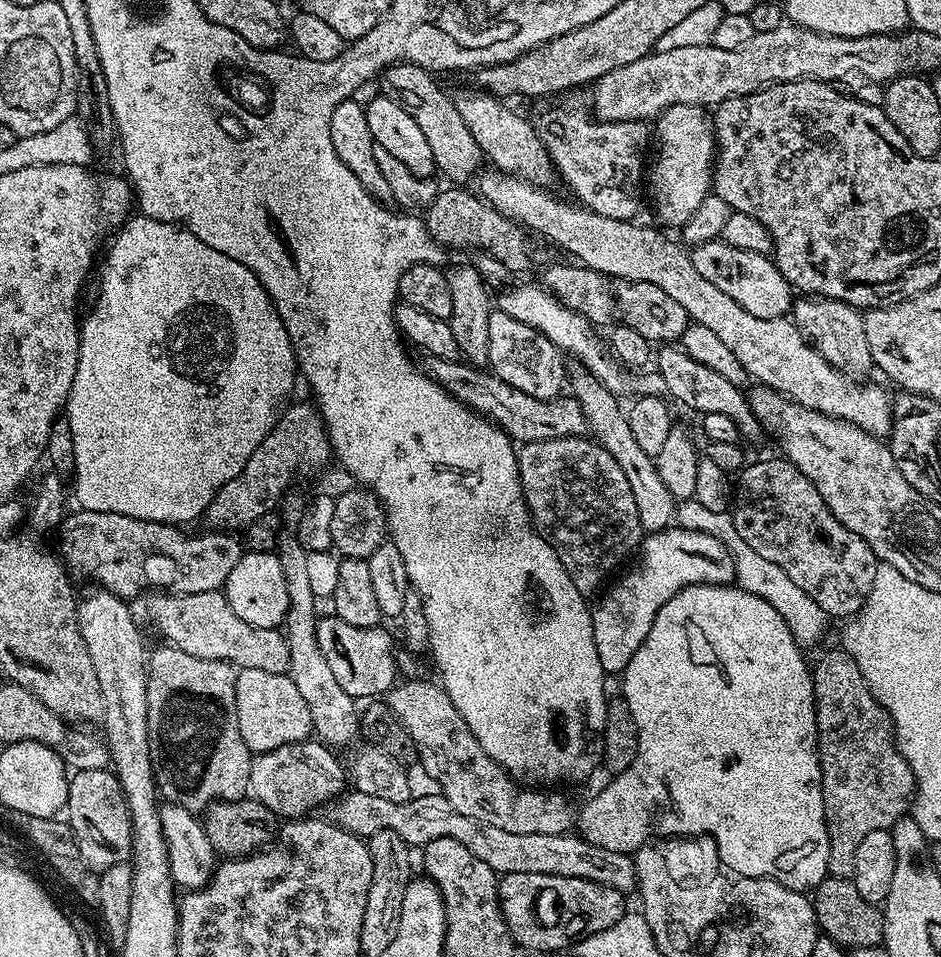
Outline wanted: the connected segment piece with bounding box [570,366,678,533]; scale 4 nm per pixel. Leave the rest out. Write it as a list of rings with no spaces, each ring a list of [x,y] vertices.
[[[576,366],[570,372],[570,392],[575,396],[578,406],[582,406],[584,421],[588,424],[588,432],[594,437],[596,443],[602,447],[622,466],[626,474],[626,482],[630,482],[630,491],[634,493],[634,503],[638,505],[638,518],[641,529],[645,533],[661,532],[663,528],[669,527],[673,523],[672,515],[678,508],[678,501],[666,490],[662,477],[658,474],[658,466],[654,457],[643,452],[638,447],[638,441],[634,439],[634,433],[630,431],[628,417],[625,409],[620,408],[616,401],[617,393],[606,390],[598,378],[594,378],[585,368]]]

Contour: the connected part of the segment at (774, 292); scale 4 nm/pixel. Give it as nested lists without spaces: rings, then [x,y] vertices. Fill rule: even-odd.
[[[723,242],[697,244],[694,248],[694,259],[698,266],[698,274],[702,274],[709,282],[714,282],[718,290],[726,290],[730,298],[738,302],[750,314],[755,316],[783,316],[791,313],[794,303],[794,289],[785,284],[784,275],[776,269],[769,257],[757,252],[743,252]]]

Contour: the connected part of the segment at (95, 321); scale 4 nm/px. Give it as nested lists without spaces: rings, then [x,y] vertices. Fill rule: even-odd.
[[[143,214],[129,215],[111,237],[108,261],[100,276],[100,305],[83,321],[80,330],[80,353],[74,374],[72,389],[66,405],[66,419],[70,422],[70,434],[74,434],[74,466],[76,467],[76,500],[83,510],[126,514],[139,520],[153,520],[159,524],[184,526],[187,520],[200,520],[205,508],[210,506],[214,494],[230,478],[234,478],[246,466],[250,454],[258,450],[258,442],[266,438],[281,407],[280,399],[298,380],[298,365],[292,349],[290,334],[266,294],[262,282],[242,262],[234,262],[222,250],[206,246],[202,238],[190,234],[175,222],[155,220]]]

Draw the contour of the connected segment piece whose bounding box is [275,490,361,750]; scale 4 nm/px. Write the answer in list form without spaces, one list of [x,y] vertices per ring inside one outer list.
[[[289,490],[280,497],[278,505],[278,515],[283,530],[278,534],[278,542],[276,543],[276,557],[278,562],[282,562],[282,574],[286,574],[286,594],[288,595],[288,613],[282,625],[282,631],[286,642],[290,646],[290,666],[288,672],[292,677],[294,686],[298,686],[298,691],[302,694],[302,699],[306,702],[306,706],[310,709],[310,718],[312,719],[312,731],[323,743],[327,744],[333,750],[341,750],[347,744],[355,745],[357,738],[361,735],[361,713],[357,710],[357,701],[350,694],[346,694],[346,690],[342,690],[342,686],[338,686],[338,682],[334,679],[334,673],[330,671],[330,666],[326,662],[326,658],[322,658],[322,650],[318,648],[318,638],[316,637],[316,621],[318,619],[318,611],[316,612],[316,604],[318,597],[314,594],[314,590],[310,590],[309,574],[306,567],[306,558],[309,552],[304,549],[302,542],[298,542],[295,530],[298,522],[304,513],[305,497],[300,497],[296,490]]]

